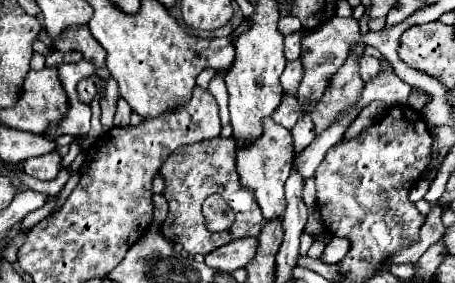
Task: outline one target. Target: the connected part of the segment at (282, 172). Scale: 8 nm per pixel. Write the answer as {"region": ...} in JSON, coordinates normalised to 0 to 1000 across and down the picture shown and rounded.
{"region":[[[596,410],[582,424],[582,466],[574,473],[574,495],[560,495],[547,509],[547,523],[521,523],[521,615],[530,629],[530,650],[547,671],[556,671],[565,721],[582,763],[582,777],[600,777],[622,763],[626,749],[626,700],[622,700],[622,657],[626,636],[640,615],[644,587],[644,488],[631,452],[609,438]]]}

